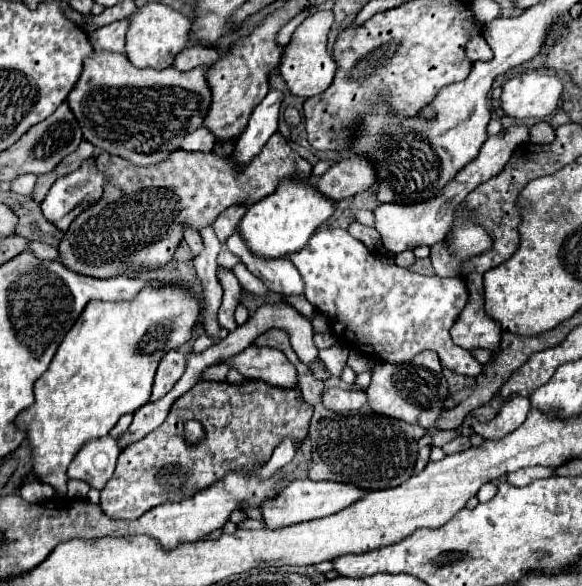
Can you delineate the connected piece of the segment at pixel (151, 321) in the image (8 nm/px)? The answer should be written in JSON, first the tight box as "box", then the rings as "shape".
{"box":[16,285,200,495],"shape":[[[170,285],[166,289],[146,287],[132,301],[90,301],[90,305],[86,305],[82,317],[78,317],[76,325],[58,347],[50,367],[34,383],[34,405],[16,417],[16,427],[24,431],[26,439],[30,441],[32,473],[38,481],[48,483],[56,491],[66,495],[66,469],[76,453],[88,441],[108,435],[122,415],[138,411],[150,401],[154,375],[162,355],[170,349],[178,349],[190,339],[192,327],[200,311],[192,291],[174,287],[178,285]]]}

